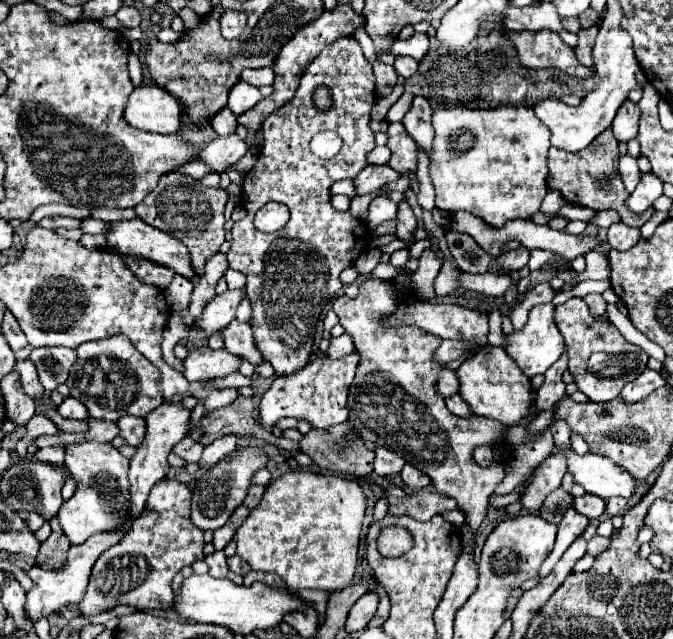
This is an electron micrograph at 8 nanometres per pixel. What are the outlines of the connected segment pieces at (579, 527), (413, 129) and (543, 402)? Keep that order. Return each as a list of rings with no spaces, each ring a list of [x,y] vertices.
[[[567,509],[567,513],[563,515],[561,523],[559,523],[559,531],[557,531],[557,543],[551,551],[551,555],[547,557],[547,561],[541,565],[539,569],[539,581],[545,579],[551,569],[555,567],[555,563],[561,559],[561,555],[565,553],[565,549],[585,531],[585,527],[589,525],[589,519],[583,517],[581,513],[577,513],[575,509]]]
[[[415,97],[411,109],[407,111],[403,125],[407,129],[407,133],[415,139],[417,145],[421,145],[427,153],[431,151],[431,137],[433,137],[433,129],[431,129],[431,105],[425,97]]]
[[[563,353],[563,357],[545,373],[545,383],[539,387],[539,391],[535,393],[535,401],[533,401],[533,411],[541,413],[547,411],[555,405],[555,401],[559,401],[559,397],[565,395],[565,383],[561,381],[563,371],[567,369],[567,353]]]

